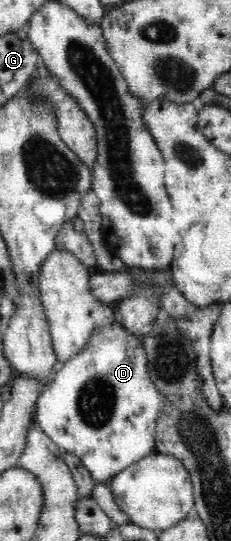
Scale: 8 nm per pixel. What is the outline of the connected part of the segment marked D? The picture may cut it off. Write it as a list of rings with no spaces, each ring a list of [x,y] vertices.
[[[118,317],[95,332],[81,353],[64,362],[54,381],[46,385],[39,396],[34,413],[35,426],[42,428],[65,453],[78,457],[91,471],[96,483],[108,482],[126,467],[154,452],[156,422],[167,401],[149,378],[147,366],[144,337],[138,338],[126,331]]]

